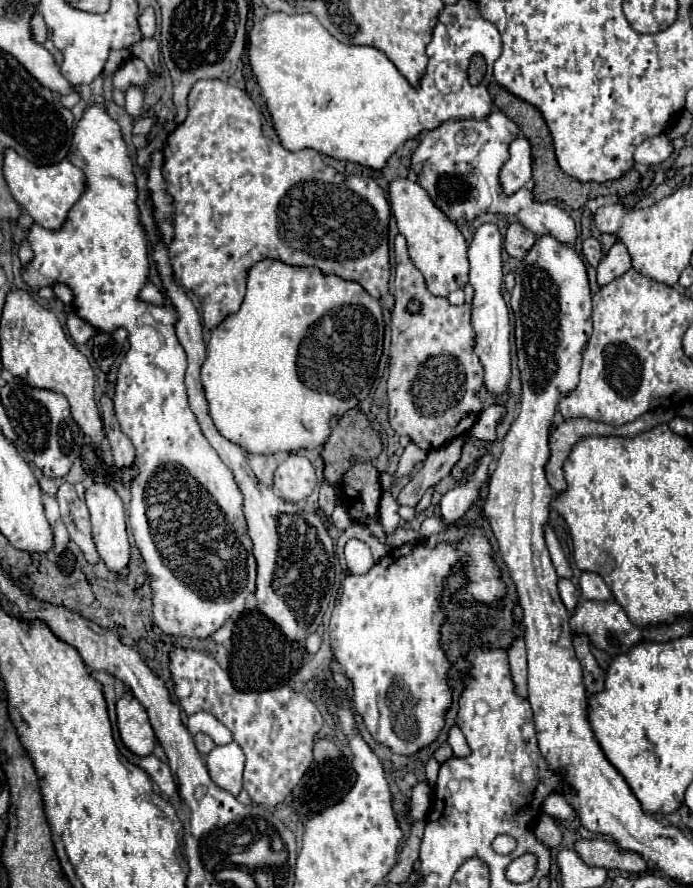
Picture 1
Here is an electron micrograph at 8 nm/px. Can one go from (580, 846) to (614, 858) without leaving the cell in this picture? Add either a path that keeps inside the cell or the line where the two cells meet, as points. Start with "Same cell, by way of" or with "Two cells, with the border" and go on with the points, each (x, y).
Same cell, by way of (597, 854)

